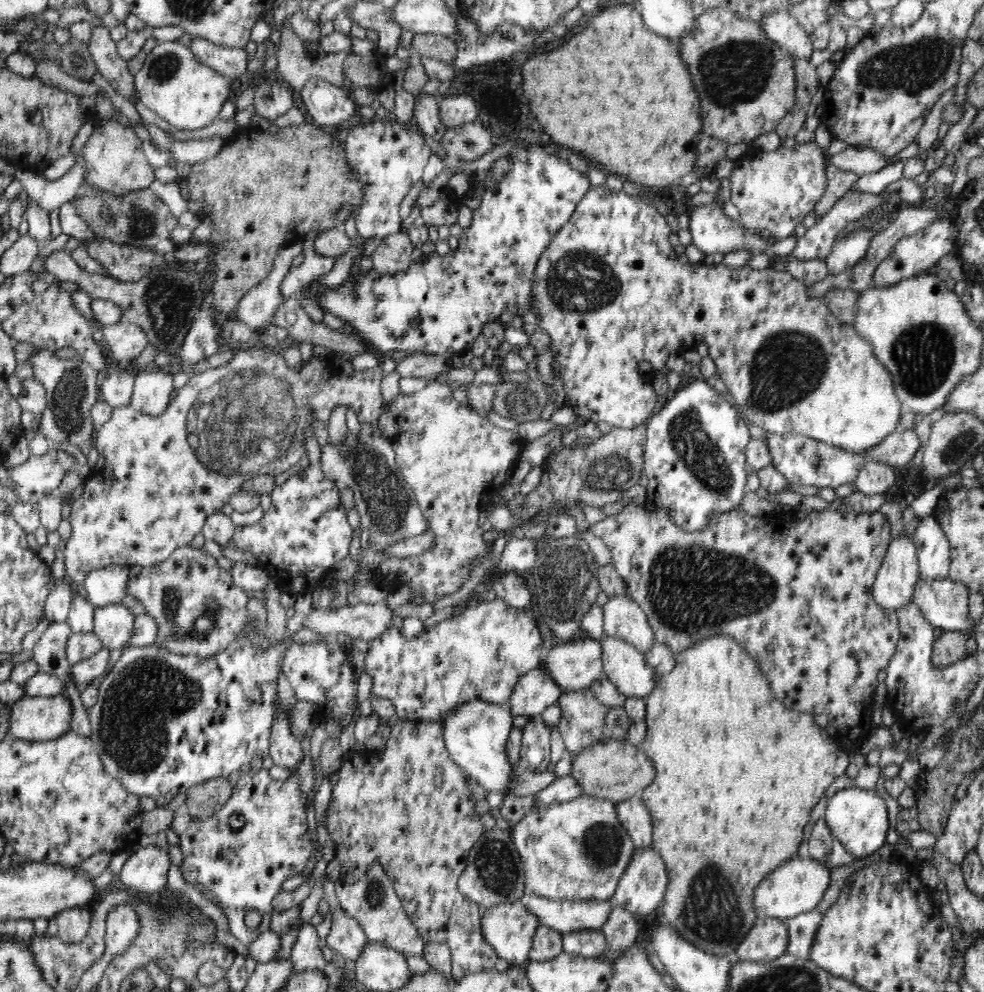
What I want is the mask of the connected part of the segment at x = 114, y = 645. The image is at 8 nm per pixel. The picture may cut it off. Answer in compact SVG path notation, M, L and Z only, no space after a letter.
M108 604L94 610L92 632L109 650L124 650L132 636L134 613L122 604Z

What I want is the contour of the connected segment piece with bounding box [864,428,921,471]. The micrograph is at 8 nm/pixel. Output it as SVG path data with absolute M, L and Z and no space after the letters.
M905 428L897 430L881 440L872 451L866 452L864 456L867 461L873 461L880 464L888 464L897 469L906 468L915 458L917 451L921 446L921 441L916 436L914 430Z

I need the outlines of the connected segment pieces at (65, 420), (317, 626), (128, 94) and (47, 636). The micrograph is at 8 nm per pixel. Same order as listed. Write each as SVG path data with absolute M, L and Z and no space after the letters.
M39 350L25 362L34 367L34 378L45 386L47 406L39 424L40 433L50 443L70 444L88 457L93 448L93 431L97 426L91 418L91 411L98 400L98 371L80 356L70 359L56 357L54 351Z
M360 601L355 605L340 608L313 608L302 620L302 627L307 626L325 638L337 633L347 634L352 639L371 641L378 638L393 620L392 609L386 601L378 604L366 604Z
M91 27L91 39L86 45L92 62L118 94L132 103L132 96L137 92L135 76L130 73L127 62L118 55L116 42L111 39L107 27Z
M67 621L49 624L32 650L32 660L38 664L40 672L61 679L71 672L71 665L66 657L66 642L72 633Z

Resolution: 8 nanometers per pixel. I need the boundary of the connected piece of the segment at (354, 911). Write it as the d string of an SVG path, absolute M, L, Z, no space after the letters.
M378 861L370 865L366 875L354 884L346 884L340 880L335 882L335 894L347 915L356 918L369 943L382 943L405 955L423 956L426 942L418 935L418 930L404 911L392 882Z

